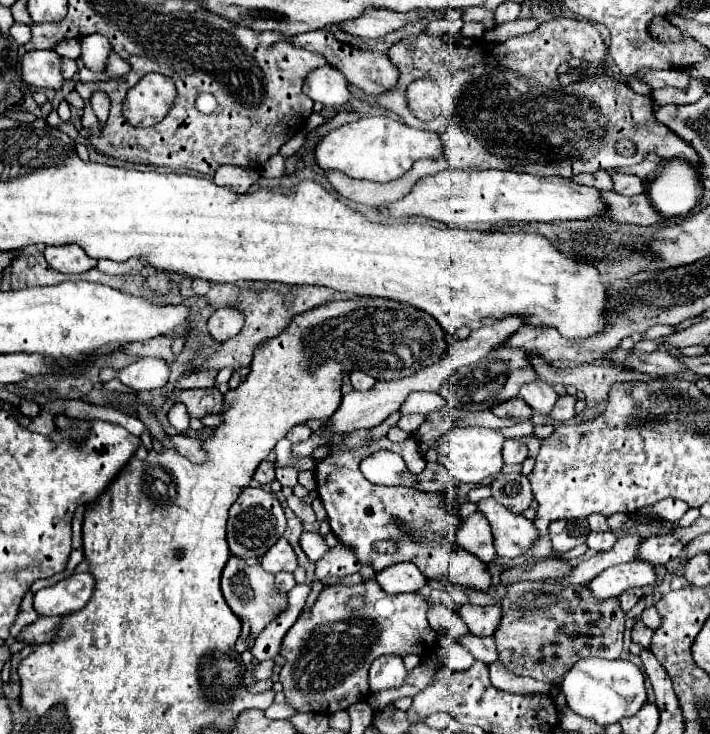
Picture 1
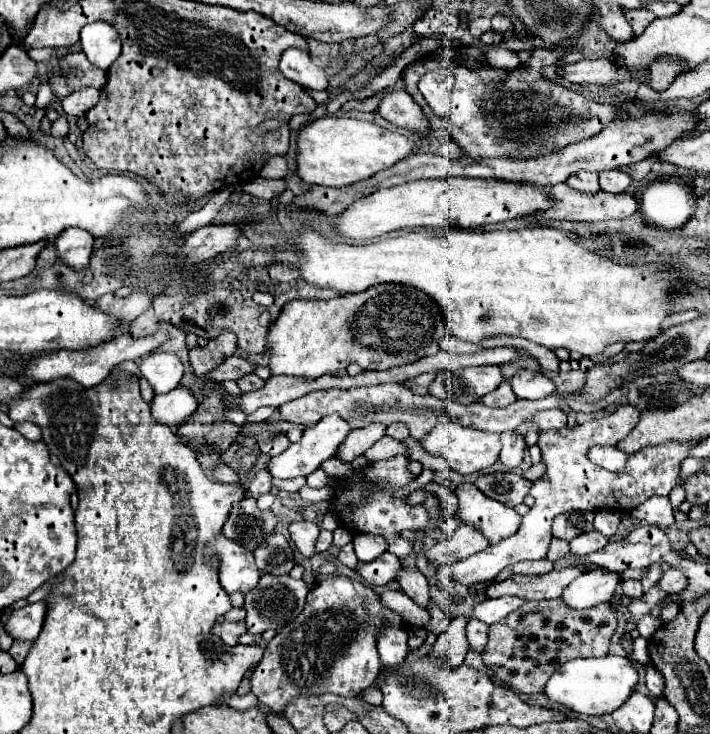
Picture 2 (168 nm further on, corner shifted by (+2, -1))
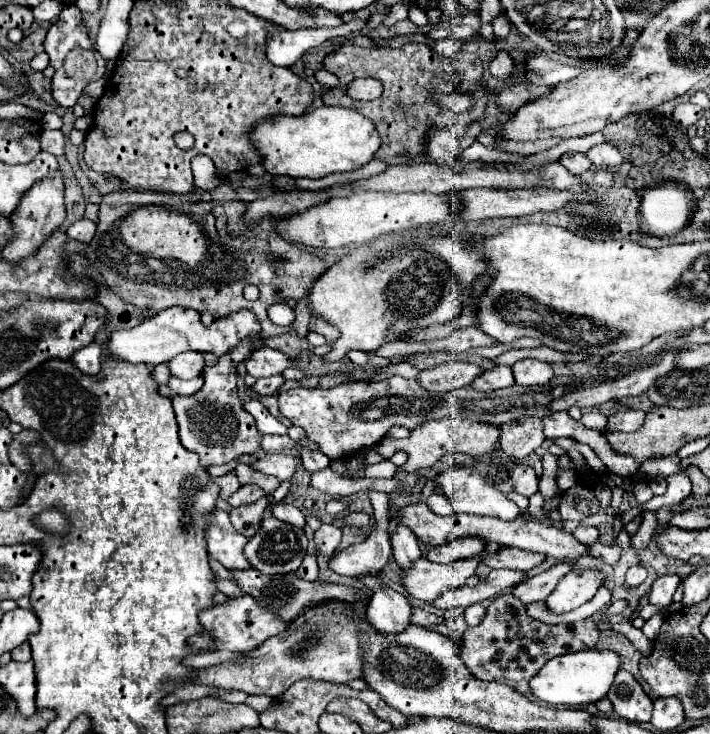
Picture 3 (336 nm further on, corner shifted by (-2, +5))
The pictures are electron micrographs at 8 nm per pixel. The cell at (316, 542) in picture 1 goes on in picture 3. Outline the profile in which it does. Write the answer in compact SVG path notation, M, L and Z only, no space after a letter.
M275 503L275 507L271 509L271 513L273 513L273 517L277 517L277 519L281 519L285 523L291 523L297 529L305 529L305 525L307 525L305 513L299 507L295 507L295 505Z

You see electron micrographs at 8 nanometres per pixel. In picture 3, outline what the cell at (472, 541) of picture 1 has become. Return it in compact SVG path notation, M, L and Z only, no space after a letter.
M461 537L455 541L449 541L445 545L433 547L427 555L429 561L435 563L453 563L457 559L465 559L469 555L479 553L485 547L485 541L481 537Z

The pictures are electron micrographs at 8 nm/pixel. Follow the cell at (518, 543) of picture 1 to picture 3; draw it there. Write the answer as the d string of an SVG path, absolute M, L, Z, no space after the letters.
M451 467L439 473L439 483L455 513L489 515L503 521L519 517L517 505L499 489L487 485L475 467Z

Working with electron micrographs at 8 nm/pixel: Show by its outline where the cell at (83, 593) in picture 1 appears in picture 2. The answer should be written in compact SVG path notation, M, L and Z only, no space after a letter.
M45 601L25 605L11 613L5 623L5 633L11 635L15 641L33 641L41 633L41 625L45 619Z

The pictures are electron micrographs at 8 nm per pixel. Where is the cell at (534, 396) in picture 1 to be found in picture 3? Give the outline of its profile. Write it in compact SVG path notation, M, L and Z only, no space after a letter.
M521 359L513 365L513 375L517 385L545 385L553 377L549 363L539 359Z

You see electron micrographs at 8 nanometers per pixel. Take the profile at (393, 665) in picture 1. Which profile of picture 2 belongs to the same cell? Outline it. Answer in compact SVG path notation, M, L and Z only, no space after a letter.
M389 627L389 631L381 631L381 639L377 641L377 649L381 655L383 667L399 665L409 653L407 647L407 629L405 627Z

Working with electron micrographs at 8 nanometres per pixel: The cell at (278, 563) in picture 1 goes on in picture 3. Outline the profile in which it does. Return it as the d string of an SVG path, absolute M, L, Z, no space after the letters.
M265 517L261 529L245 545L245 555L261 573L297 571L307 553L307 537L275 517Z

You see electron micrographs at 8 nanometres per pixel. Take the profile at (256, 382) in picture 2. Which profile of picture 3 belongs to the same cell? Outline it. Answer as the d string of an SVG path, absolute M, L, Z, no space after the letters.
M273 375L273 377L265 377L265 379L257 379L255 385L251 387L255 393L259 395L275 395L277 389L285 383L285 379L281 375Z

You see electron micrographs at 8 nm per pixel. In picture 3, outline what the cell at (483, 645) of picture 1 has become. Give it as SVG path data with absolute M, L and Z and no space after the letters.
M477 603L477 605L471 605L471 607L467 607L467 611L465 611L465 621L473 627L473 625L479 625L481 621L483 621L483 617L485 617L485 605L481 605L481 603Z

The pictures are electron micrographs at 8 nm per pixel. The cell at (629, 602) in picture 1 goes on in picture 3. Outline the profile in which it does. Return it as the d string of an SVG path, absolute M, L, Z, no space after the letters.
M641 565L629 567L629 571L627 571L627 575L625 575L625 581L627 581L629 587L639 587L645 579L647 579L647 569L641 567Z

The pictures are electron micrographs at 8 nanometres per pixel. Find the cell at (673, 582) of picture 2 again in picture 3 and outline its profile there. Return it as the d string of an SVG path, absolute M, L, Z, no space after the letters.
M675 573L657 577L651 585L651 591L649 591L649 603L669 605L673 601L673 593L677 591L679 583L681 583L681 577L675 575Z

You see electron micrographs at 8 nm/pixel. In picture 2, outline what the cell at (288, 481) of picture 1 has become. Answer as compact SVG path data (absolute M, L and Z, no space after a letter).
M329 415L325 419L321 419L317 425L309 427L303 431L303 437L293 443L287 451L283 451L281 455L275 455L269 459L267 463L267 471L277 477L277 479L295 479L295 477L307 477L309 473L313 473L315 469L321 467L321 463L329 457L335 455L337 447L343 443L343 439L347 437L347 433L351 431L351 427L347 425L347 421L343 421L339 415Z

